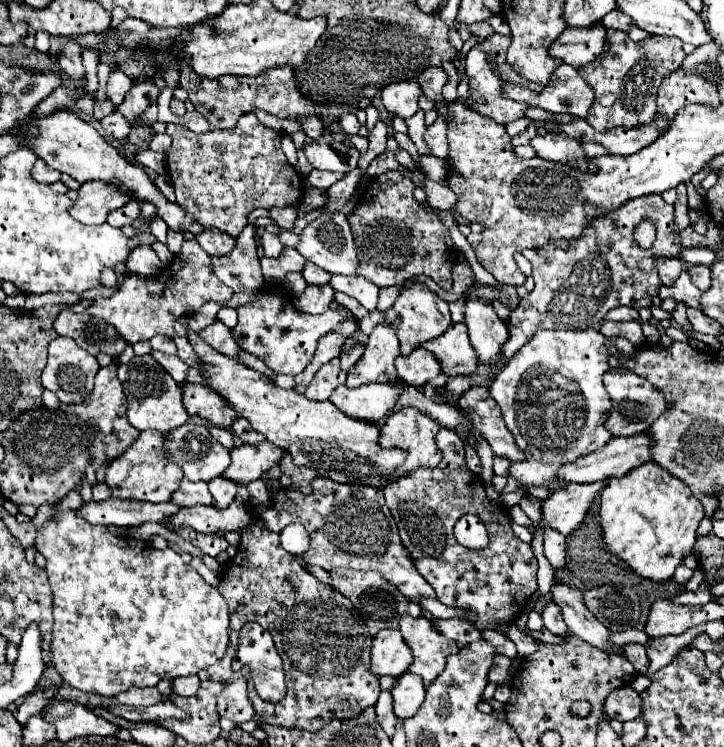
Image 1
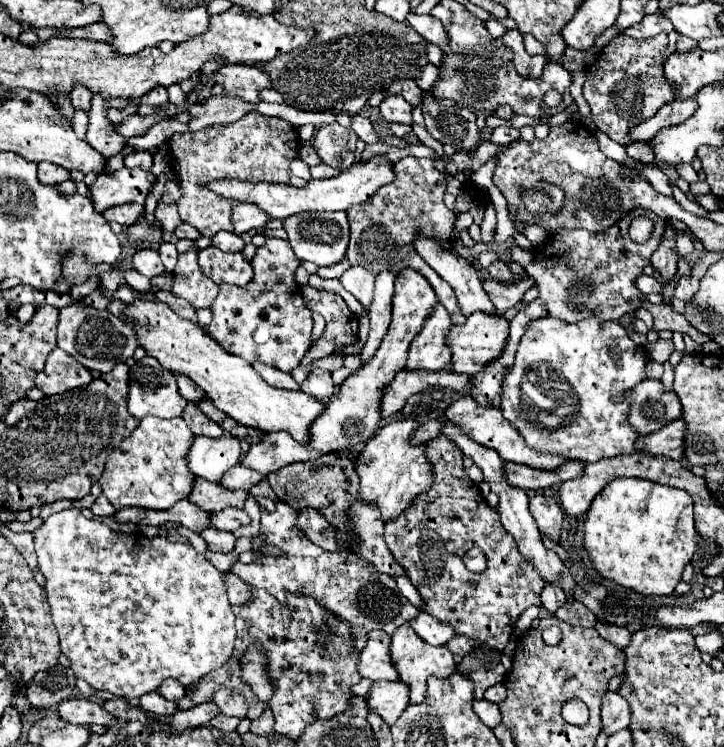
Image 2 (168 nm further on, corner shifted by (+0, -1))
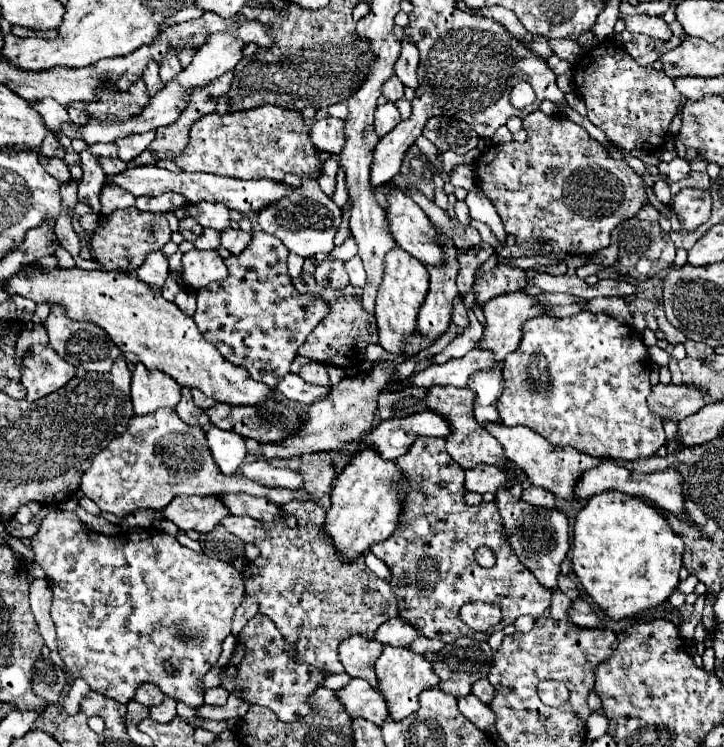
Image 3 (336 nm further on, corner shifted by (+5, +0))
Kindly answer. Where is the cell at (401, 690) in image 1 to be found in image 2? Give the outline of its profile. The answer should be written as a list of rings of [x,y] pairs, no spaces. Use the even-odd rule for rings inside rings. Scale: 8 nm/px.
[[[374,681],[366,701],[370,713],[380,715],[386,725],[392,725],[408,707],[408,687],[402,681]]]

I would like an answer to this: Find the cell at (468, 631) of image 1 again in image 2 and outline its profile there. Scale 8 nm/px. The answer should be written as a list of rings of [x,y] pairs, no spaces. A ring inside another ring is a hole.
[[[420,611],[418,617],[410,621],[410,625],[416,631],[416,635],[430,645],[444,645],[446,641],[450,641],[456,635],[452,627],[436,621],[432,615],[428,615],[424,611]]]

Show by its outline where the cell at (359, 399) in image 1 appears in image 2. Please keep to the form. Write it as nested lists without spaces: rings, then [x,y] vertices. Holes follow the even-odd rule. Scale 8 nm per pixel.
[[[414,369],[414,371],[400,371],[396,373],[394,381],[384,389],[384,401],[382,401],[382,419],[388,419],[390,415],[398,413],[406,399],[414,393],[420,393],[422,389],[430,385],[448,387],[452,391],[464,391],[468,387],[470,377],[464,377],[464,373],[452,373],[450,369],[440,371],[428,371],[428,369]]]

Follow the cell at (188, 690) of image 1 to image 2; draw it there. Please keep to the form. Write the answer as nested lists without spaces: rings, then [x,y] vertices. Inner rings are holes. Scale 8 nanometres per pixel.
[[[166,679],[156,691],[168,701],[178,701],[184,697],[184,685],[180,685],[176,679]]]

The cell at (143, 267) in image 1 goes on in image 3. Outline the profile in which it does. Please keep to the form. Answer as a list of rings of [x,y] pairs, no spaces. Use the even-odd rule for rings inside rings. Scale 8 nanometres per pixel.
[[[159,250],[151,252],[145,258],[145,262],[137,268],[137,278],[147,282],[147,284],[163,286],[167,274],[169,274],[169,264],[167,264],[167,258]]]

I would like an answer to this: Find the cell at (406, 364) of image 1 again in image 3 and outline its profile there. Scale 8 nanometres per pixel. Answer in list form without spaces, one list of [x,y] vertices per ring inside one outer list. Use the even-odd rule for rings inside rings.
[[[439,234],[439,240],[447,246],[447,256],[451,264],[449,268],[427,268],[431,274],[431,286],[417,316],[417,336],[425,338],[431,344],[437,342],[451,324],[451,304],[457,296],[455,278],[459,272],[453,240],[443,234]]]

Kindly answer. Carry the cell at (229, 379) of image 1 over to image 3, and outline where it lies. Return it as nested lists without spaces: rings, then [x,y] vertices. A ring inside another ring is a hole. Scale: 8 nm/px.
[[[29,266],[13,276],[5,290],[11,296],[21,294],[37,304],[61,304],[67,308],[67,314],[73,320],[99,324],[123,352],[133,352],[149,370],[159,370],[171,376],[175,382],[179,382],[179,386],[199,388],[215,402],[229,406],[261,406],[273,400],[273,388],[253,380],[245,368],[227,362],[213,344],[203,340],[193,318],[185,316],[175,302],[153,294],[149,284],[139,282],[137,276],[81,268],[55,268],[49,274],[43,274],[41,270]]]

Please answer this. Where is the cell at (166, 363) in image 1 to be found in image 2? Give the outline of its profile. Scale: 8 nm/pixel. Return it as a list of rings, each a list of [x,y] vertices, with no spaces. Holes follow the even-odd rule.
[[[176,375],[176,381],[178,381],[178,389],[180,389],[180,393],[182,393],[184,399],[188,399],[192,403],[198,403],[198,401],[206,399],[204,397],[204,391],[198,385],[192,385],[192,381],[188,381],[188,377]]]

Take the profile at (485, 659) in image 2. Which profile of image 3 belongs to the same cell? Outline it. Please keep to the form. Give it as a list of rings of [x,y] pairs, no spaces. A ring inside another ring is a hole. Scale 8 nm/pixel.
[[[459,638],[447,644],[433,662],[435,674],[441,678],[439,688],[461,698],[471,694],[471,686],[489,676],[493,664],[493,650],[487,642]]]

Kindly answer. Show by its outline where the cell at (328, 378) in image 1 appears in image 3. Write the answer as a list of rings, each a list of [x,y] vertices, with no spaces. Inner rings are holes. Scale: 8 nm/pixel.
[[[305,364],[299,372],[299,376],[307,382],[307,384],[317,384],[317,386],[329,386],[329,376],[325,372],[323,364]]]

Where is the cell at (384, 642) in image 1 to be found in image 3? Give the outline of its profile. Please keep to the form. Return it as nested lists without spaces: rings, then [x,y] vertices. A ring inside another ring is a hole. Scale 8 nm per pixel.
[[[351,636],[343,640],[343,644],[339,646],[339,660],[345,666],[345,672],[349,676],[363,678],[377,688],[379,680],[375,674],[375,660],[379,658],[381,650],[383,650],[383,644],[373,638]]]

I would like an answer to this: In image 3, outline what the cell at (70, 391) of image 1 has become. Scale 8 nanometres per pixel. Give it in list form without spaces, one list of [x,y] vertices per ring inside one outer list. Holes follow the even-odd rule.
[[[33,344],[29,358],[25,358],[21,384],[27,388],[27,400],[39,400],[65,386],[73,376],[75,368],[55,356],[49,344]]]

